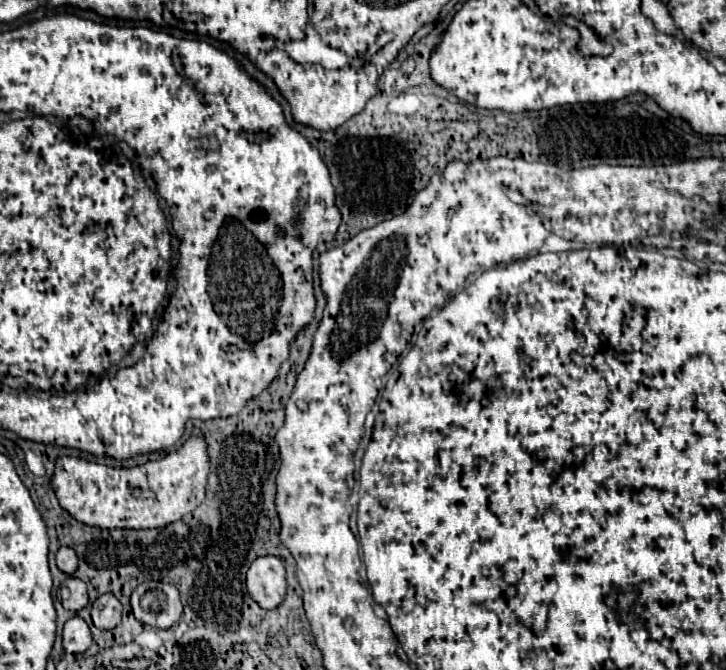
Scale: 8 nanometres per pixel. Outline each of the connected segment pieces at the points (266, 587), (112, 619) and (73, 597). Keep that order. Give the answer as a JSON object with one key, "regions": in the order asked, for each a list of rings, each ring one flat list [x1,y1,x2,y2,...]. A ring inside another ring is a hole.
{"regions":[[[258,557,246,575,250,597,264,609,276,609,286,595,284,563,278,557]],[[104,593,92,603,92,621,98,629,114,629,120,619,122,603,112,593]],[[68,577,68,579,64,581,64,587,68,589,68,597,62,597,64,609,80,611,82,607,86,607,86,603,88,603,88,593,86,593,84,581,80,581,78,577]]]}

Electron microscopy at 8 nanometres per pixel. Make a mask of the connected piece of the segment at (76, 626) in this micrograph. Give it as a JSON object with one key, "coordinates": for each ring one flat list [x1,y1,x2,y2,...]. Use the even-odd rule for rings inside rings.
{"coordinates":[[76,615,66,621,62,639,64,639,66,653,84,653,92,643,92,633,90,633,86,621]]}

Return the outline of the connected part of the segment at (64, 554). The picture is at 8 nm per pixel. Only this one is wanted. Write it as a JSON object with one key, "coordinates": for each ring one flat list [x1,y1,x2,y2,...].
{"coordinates":[[60,547,58,553,56,553,56,565,60,571,72,575,78,567,78,559,76,559,76,553,72,547]]}

